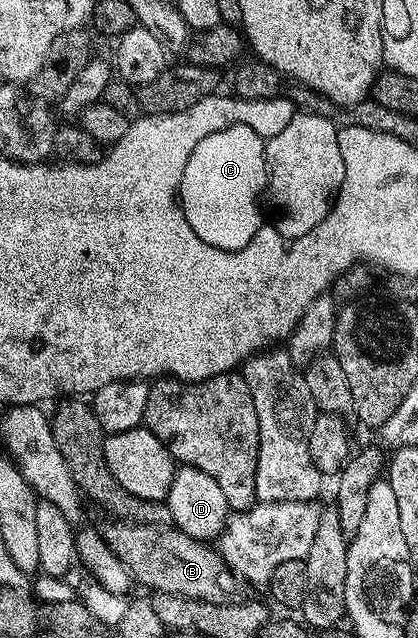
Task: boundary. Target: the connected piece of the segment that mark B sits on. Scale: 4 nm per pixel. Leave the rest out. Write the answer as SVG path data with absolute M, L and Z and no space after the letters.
M114 520L111 523L111 526L101 527L100 533L112 552L127 567L135 583L140 582L155 593L180 595L188 599L204 600L206 603L224 604L233 599L235 575L229 570L217 549L206 547L209 545L205 541L188 536L173 524L133 520Z

